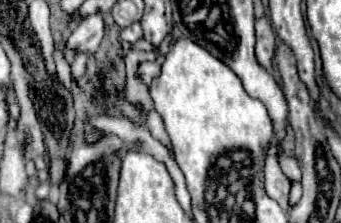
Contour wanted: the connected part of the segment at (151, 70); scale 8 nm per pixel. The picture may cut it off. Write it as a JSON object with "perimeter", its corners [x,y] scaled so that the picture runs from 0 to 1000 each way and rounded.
{"perimeter":[[[460,251],[460,269],[449,269],[449,278],[413,278],[413,287],[408,287],[402,341],[413,350],[413,368],[419,368],[425,386],[443,386],[449,350],[472,332],[472,287],[478,287],[478,269],[484,269],[484,251]]]}

